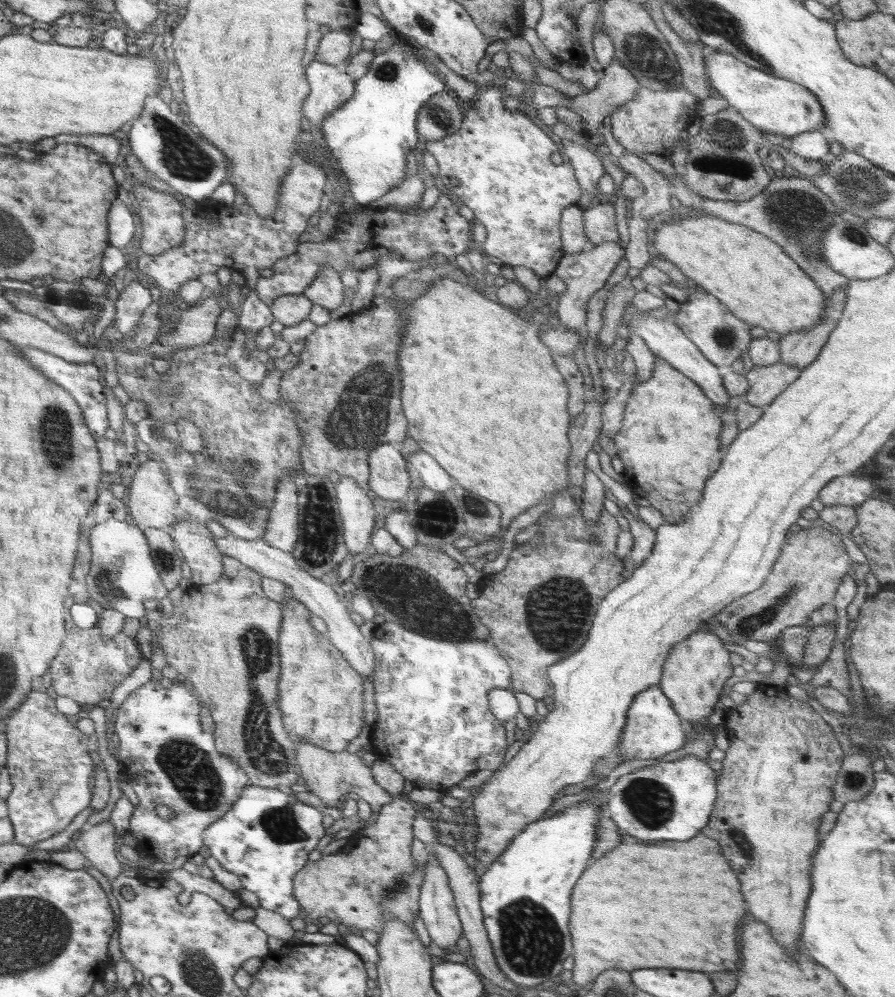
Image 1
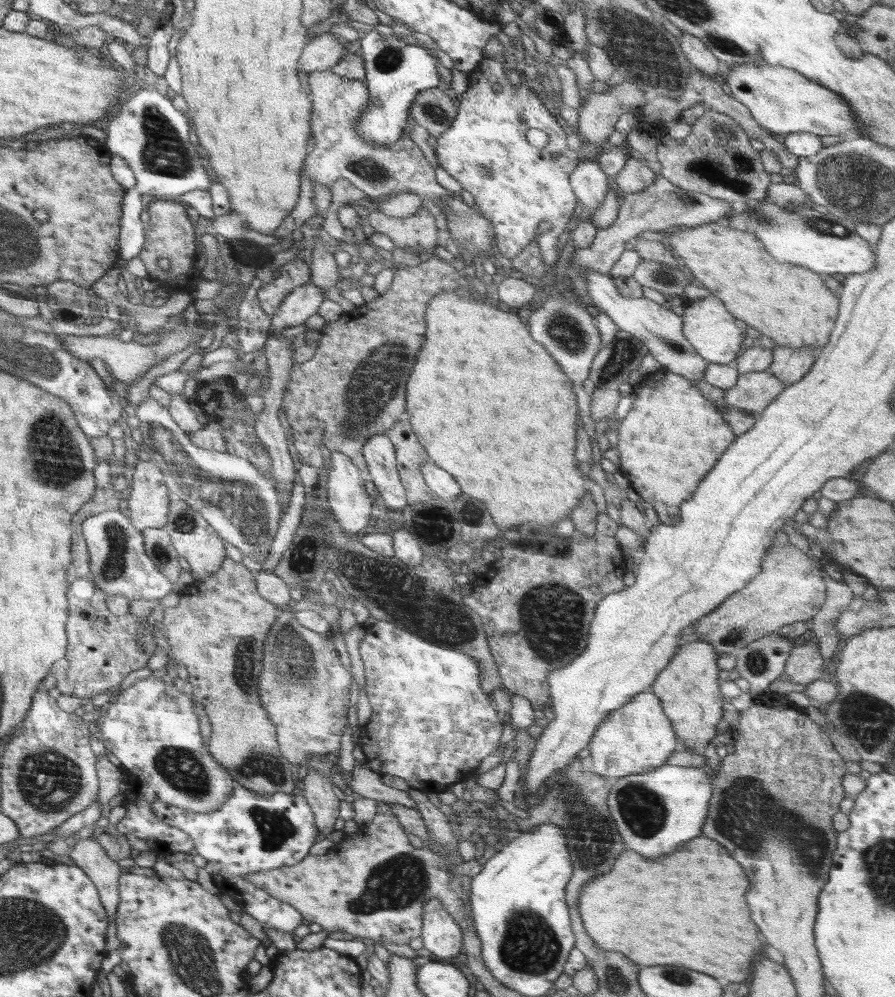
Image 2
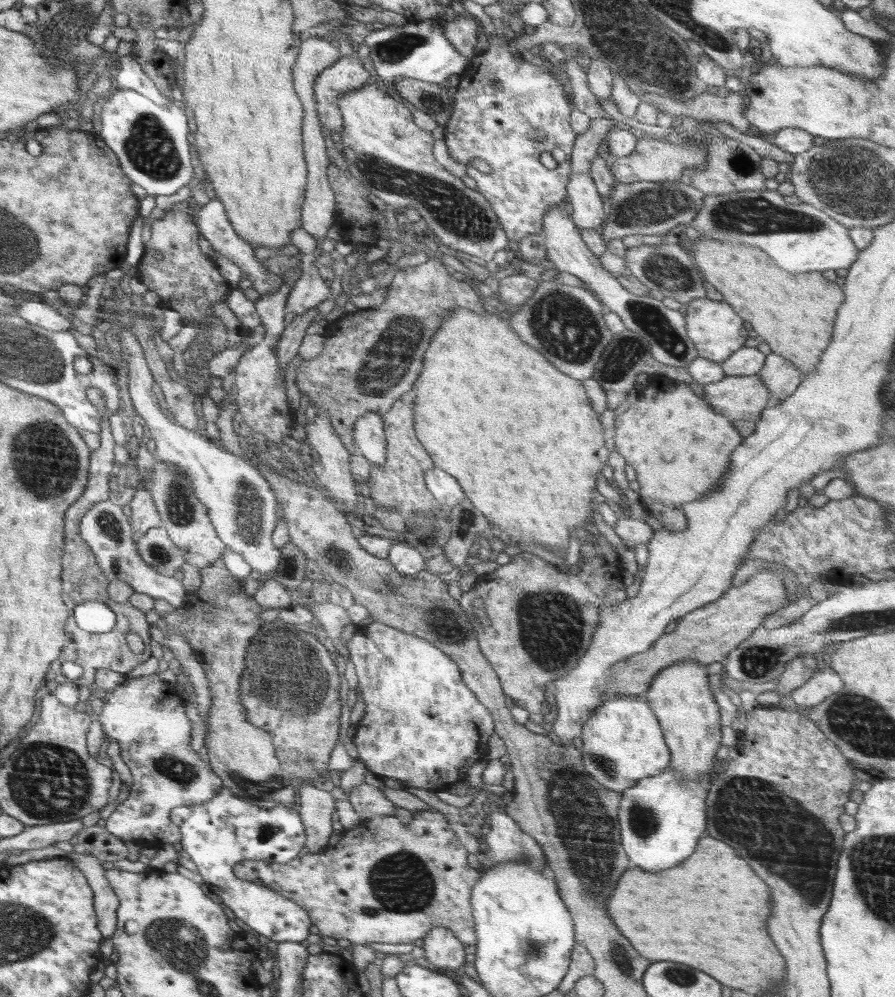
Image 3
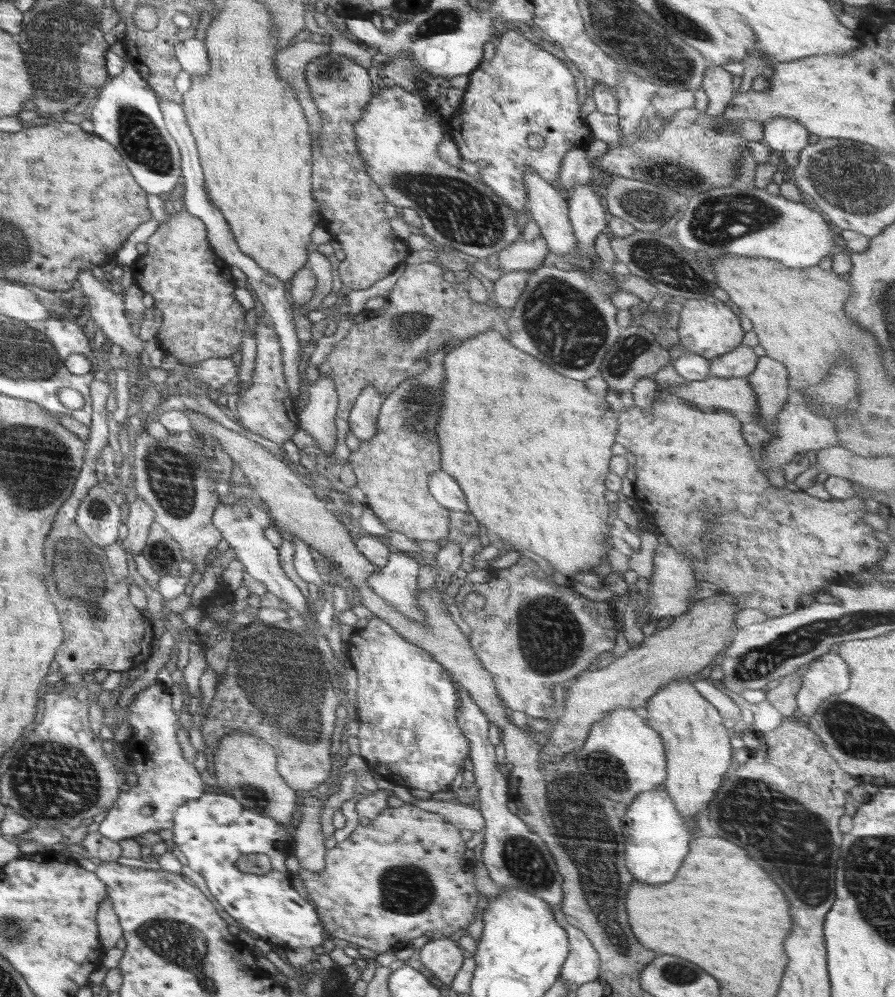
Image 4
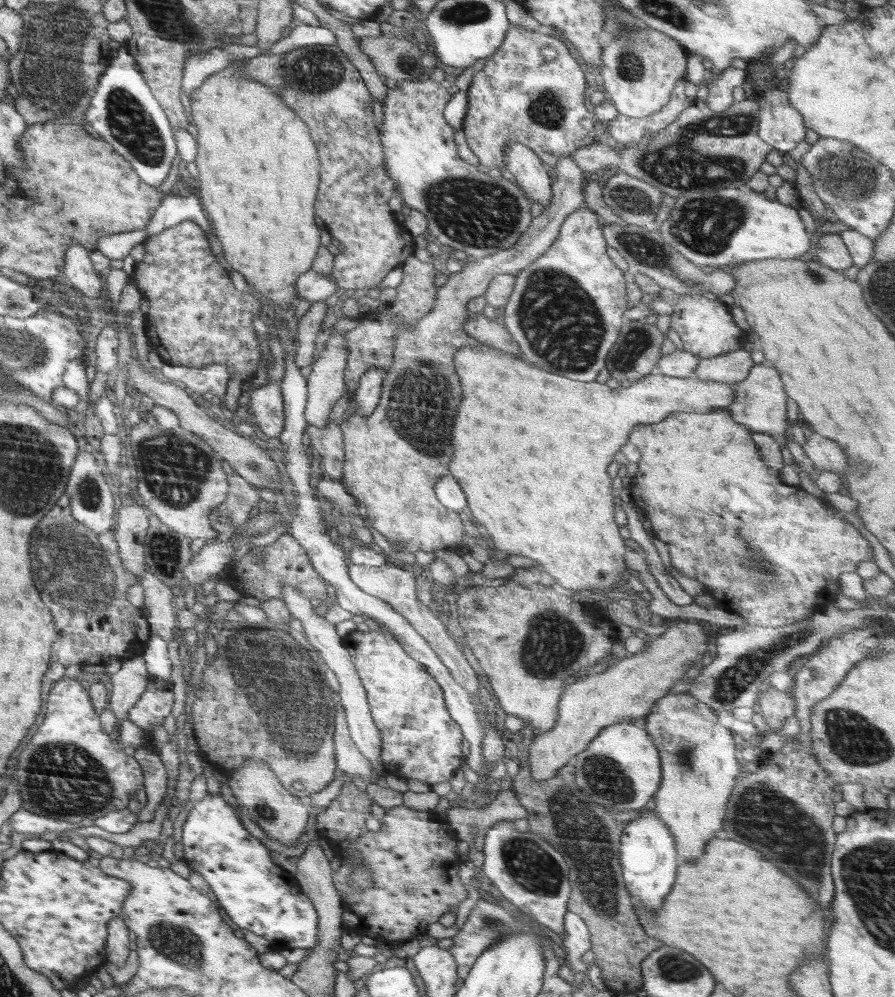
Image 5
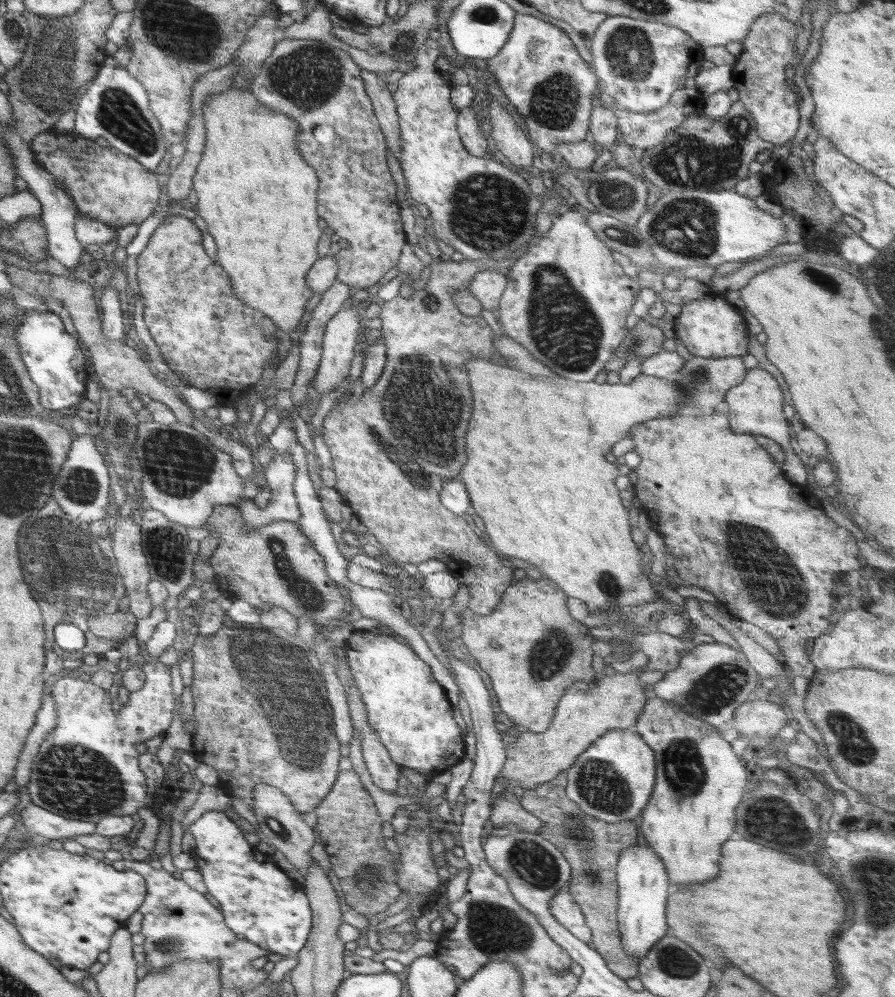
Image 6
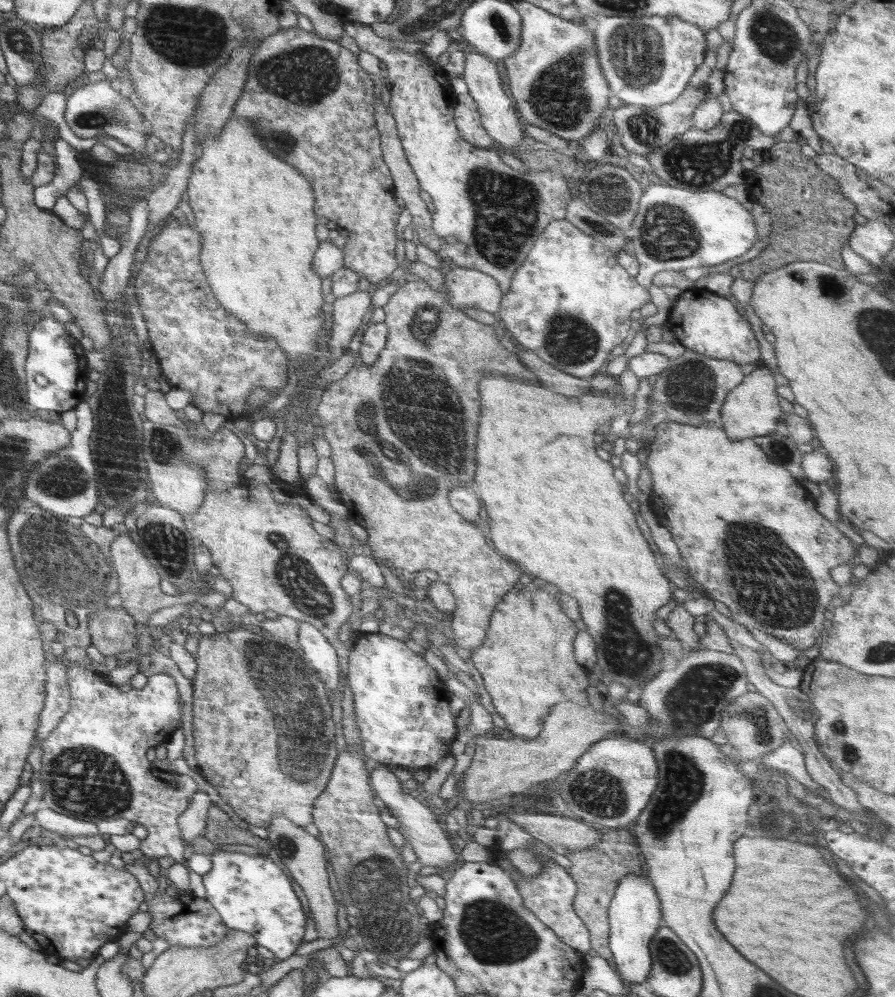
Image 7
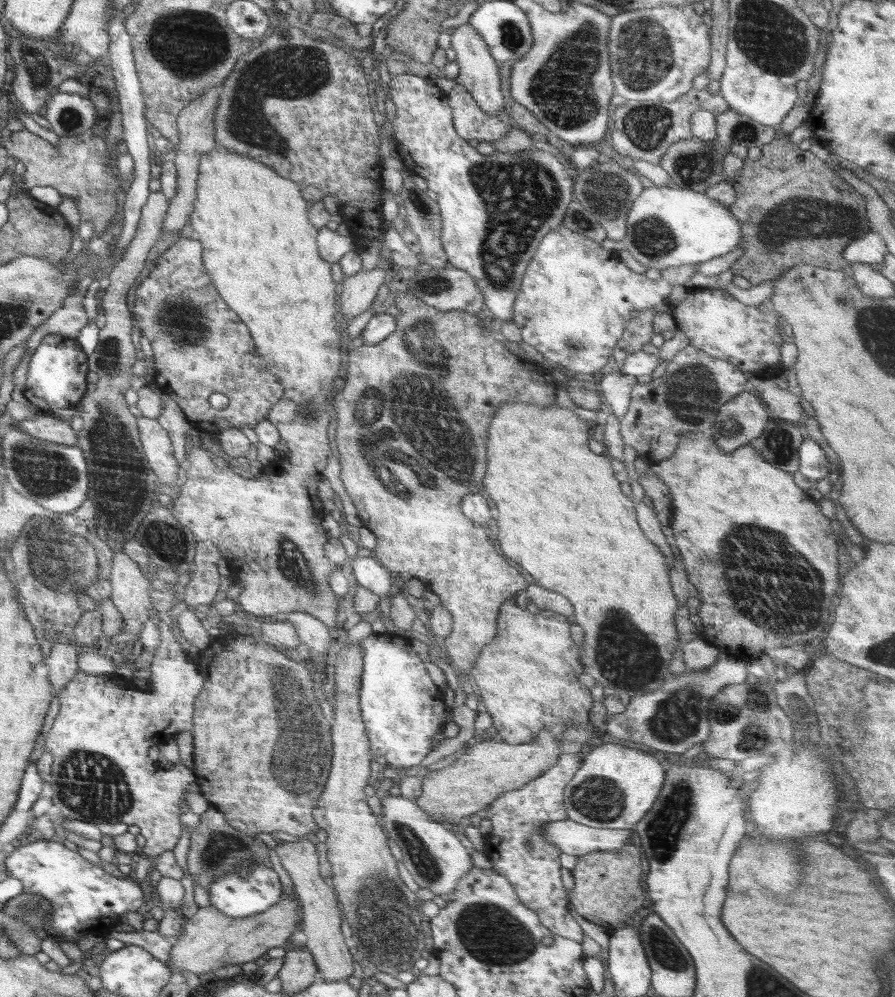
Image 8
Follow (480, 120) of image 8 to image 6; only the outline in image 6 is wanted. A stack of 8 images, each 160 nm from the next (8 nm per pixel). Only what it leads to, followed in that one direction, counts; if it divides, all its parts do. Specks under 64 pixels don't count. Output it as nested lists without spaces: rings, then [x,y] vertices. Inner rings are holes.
[[[470,106],[459,112],[457,128],[464,148],[472,156],[478,158],[488,156],[488,138],[483,135],[482,128],[480,128],[480,124],[476,121],[476,114]]]

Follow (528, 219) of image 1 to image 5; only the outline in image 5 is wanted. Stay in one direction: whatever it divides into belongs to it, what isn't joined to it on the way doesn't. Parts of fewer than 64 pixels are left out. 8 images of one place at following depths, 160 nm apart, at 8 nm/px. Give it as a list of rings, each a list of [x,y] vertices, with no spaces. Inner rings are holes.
[[[510,26],[506,31],[502,45],[487,58],[484,68],[474,72],[472,83],[467,90],[468,111],[463,123],[463,133],[466,142],[478,157],[481,169],[498,168],[506,171],[505,152],[515,142],[531,148],[536,156],[550,170],[558,159],[570,156],[579,148],[584,148],[596,140],[594,131],[594,116],[584,105],[584,90],[587,81],[584,69],[560,38],[550,36],[544,29],[528,31],[523,27]],[[543,48],[556,51],[556,58],[546,60],[542,55]]]

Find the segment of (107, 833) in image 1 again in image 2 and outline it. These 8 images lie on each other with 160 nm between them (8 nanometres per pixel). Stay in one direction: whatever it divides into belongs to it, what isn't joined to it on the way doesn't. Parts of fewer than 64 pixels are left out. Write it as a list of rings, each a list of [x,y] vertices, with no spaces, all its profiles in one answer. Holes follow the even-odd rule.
[[[89,837],[80,839],[69,853],[76,866],[86,873],[98,889],[103,907],[109,912],[111,921],[117,914],[117,906],[121,902],[120,878],[121,868],[111,859],[98,839]]]

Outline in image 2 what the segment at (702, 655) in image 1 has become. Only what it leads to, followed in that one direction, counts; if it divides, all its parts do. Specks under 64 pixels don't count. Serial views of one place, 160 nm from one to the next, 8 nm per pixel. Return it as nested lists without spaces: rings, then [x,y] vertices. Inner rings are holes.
[[[704,641],[682,645],[653,682],[653,693],[660,699],[664,714],[672,723],[679,748],[684,750],[688,747],[709,751],[710,741],[717,735],[716,724],[723,718],[724,701],[718,680],[718,656],[717,650]]]

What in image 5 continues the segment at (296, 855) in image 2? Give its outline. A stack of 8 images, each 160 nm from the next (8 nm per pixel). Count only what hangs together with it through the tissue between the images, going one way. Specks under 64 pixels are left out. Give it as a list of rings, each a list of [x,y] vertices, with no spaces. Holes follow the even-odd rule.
[[[206,795],[194,804],[182,826],[184,857],[188,868],[206,879],[210,890],[240,930],[246,928],[268,940],[269,951],[314,949],[318,943],[318,913],[313,902],[300,890],[292,873],[270,859],[270,850],[250,835],[234,808],[220,795]]]

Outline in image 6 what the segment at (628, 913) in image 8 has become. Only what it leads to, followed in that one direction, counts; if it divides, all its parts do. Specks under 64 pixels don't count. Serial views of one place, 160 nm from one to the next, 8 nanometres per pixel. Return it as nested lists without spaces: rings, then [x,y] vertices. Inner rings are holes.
[[[562,771],[550,782],[534,789],[524,789],[521,807],[544,822],[539,835],[551,842],[569,862],[571,879],[568,891],[585,916],[585,923],[591,930],[591,942],[602,956],[608,969],[624,981],[639,976],[639,960],[628,958],[622,950],[622,939],[618,924],[617,862],[620,853],[627,846],[638,845],[640,832],[638,820],[628,819],[615,823],[594,818],[566,796],[567,774]]]

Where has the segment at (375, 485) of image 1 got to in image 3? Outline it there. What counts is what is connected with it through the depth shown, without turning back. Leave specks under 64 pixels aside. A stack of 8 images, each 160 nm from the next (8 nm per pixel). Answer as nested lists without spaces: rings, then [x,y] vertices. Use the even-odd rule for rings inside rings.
[[[367,412],[354,423],[353,439],[357,450],[369,463],[382,467],[386,461],[387,440],[383,417],[378,412]]]

